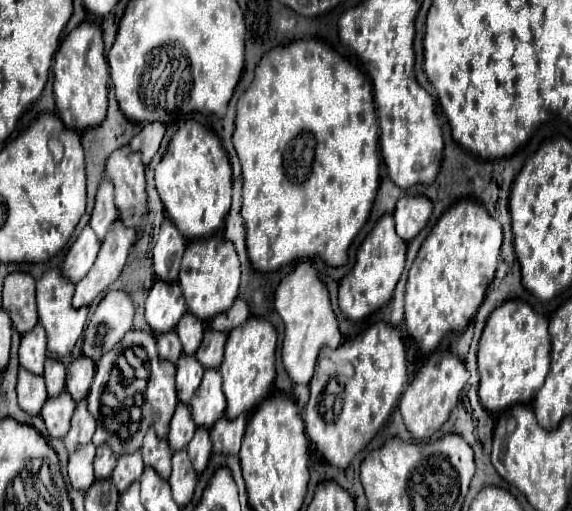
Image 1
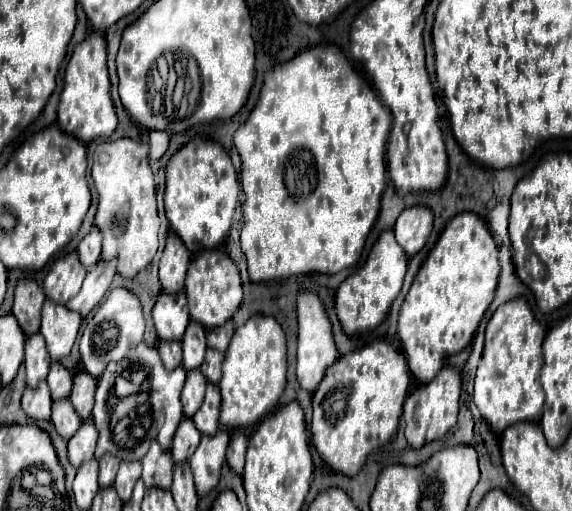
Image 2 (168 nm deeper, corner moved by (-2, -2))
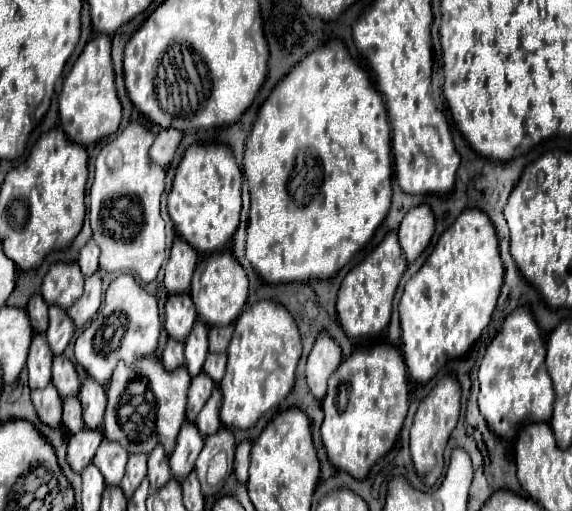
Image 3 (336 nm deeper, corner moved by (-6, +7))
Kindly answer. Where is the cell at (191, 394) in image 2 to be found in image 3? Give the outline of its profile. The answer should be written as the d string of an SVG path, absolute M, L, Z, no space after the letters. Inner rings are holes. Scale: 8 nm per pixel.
M202 372L196 378L192 378L192 384L188 388L188 408L186 408L188 422L196 422L196 416L200 414L202 406L210 398L212 388L214 388L214 382L212 378L208 378L208 374Z

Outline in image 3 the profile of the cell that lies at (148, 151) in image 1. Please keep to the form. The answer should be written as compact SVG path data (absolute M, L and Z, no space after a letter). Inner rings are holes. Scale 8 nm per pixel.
M166 128L166 130L162 130L162 132L158 134L158 138L154 140L152 148L150 148L150 158L152 158L156 164L160 164L160 166L168 164L168 162L174 158L174 152L176 152L180 140L182 140L182 132L180 132L180 130L176 130L176 128Z

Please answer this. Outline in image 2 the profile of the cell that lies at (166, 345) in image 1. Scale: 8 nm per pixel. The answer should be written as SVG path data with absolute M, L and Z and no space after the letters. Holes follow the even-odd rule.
M160 341L158 353L162 357L162 363L168 371L176 369L182 365L182 351L180 351L180 341Z

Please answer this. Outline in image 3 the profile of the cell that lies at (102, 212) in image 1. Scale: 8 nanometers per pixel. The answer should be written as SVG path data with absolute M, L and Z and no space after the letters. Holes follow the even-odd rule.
M86 242L82 246L80 256L78 256L78 264L80 264L84 276L90 276L90 274L94 274L98 270L98 254L100 254L100 250L98 250L98 246L94 242Z

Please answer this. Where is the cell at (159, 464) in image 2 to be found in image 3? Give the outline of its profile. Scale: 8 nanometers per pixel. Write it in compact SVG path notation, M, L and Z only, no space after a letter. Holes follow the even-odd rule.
M158 444L150 458L148 458L148 480L150 480L150 488L158 490L160 486L164 486L170 478L170 466L168 466L168 454L164 452L164 448Z

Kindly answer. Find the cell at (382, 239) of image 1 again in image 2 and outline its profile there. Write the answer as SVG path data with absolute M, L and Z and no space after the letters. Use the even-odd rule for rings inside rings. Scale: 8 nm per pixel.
M384 231L372 247L364 267L352 273L348 279L344 279L336 291L336 315L346 335L374 329L386 319L392 301L402 289L406 265L408 257L404 255L404 249L396 243L396 239L392 239L392 231Z

